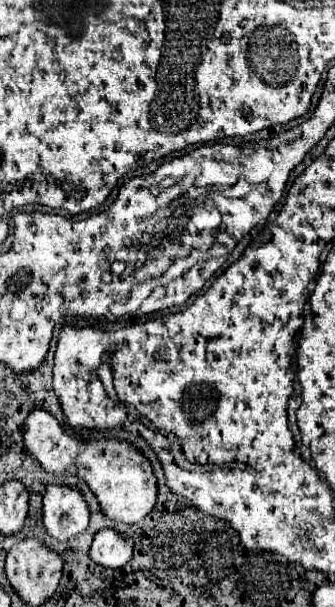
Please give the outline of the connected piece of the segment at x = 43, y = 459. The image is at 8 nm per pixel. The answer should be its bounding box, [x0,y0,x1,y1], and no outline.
[23,410,157,524]

